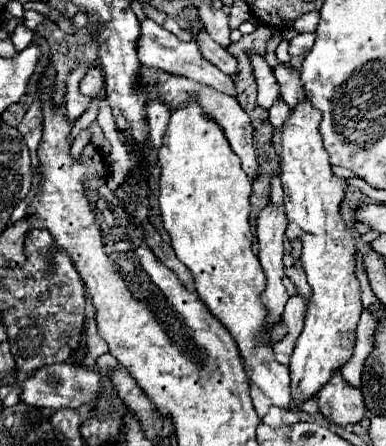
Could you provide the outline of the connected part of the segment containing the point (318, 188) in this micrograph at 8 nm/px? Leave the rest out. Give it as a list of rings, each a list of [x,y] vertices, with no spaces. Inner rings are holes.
[[[301,101],[291,109],[287,123],[273,133],[273,147],[281,161],[281,183],[285,191],[285,211],[289,219],[287,237],[299,237],[303,241],[301,263],[307,281],[313,289],[313,297],[307,307],[305,327],[297,339],[289,371],[291,371],[291,395],[293,405],[299,407],[307,399],[313,399],[319,389],[337,373],[353,355],[355,329],[363,313],[359,281],[355,277],[355,239],[341,221],[339,205],[345,197],[347,181],[333,175],[329,153],[319,139],[321,113],[311,101]],[[301,197],[307,203],[297,203]]]

